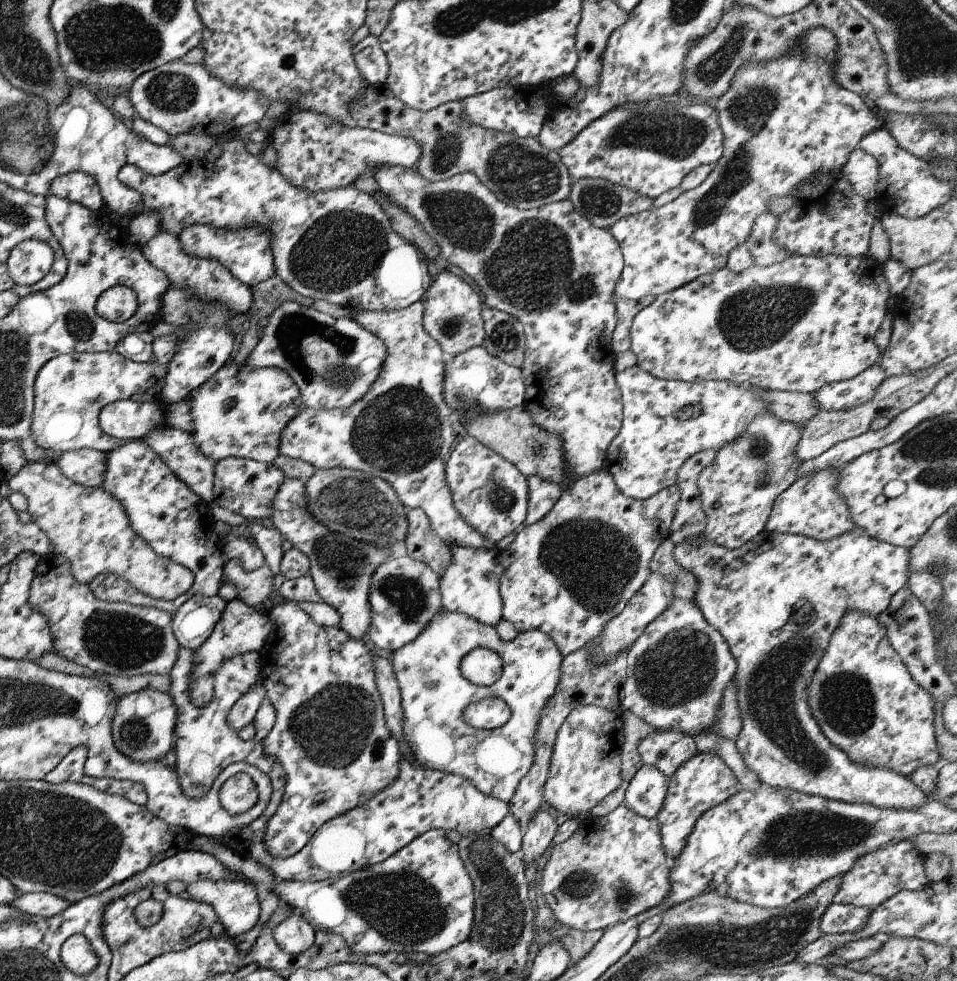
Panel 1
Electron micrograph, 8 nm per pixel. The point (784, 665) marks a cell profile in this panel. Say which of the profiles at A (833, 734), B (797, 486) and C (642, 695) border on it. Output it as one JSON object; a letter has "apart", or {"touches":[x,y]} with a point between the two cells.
{"A":{"touches":[814,718]},"B":{"touches":[806,536]},"C":{"touches":[719,634]}}

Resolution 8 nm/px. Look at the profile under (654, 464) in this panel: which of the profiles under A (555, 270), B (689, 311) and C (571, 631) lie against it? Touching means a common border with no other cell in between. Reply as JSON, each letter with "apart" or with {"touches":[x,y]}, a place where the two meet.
{"A":{"touches":[621,416]},"B":{"touches":[689,381]},"C":{"touches":[628,496]}}

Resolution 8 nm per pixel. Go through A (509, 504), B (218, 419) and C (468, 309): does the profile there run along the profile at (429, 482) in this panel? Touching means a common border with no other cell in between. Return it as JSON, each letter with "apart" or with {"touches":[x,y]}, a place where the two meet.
{"A":{"touches":[458,512]},"B":{"touches":[283,426]},"C":{"touches":[427,333]}}

